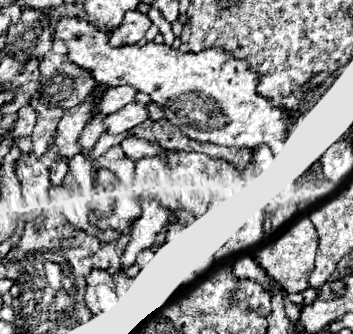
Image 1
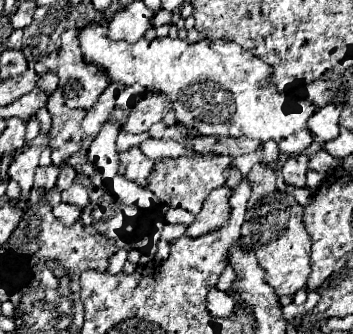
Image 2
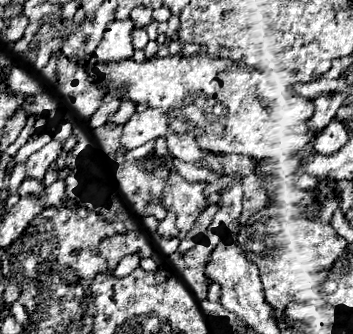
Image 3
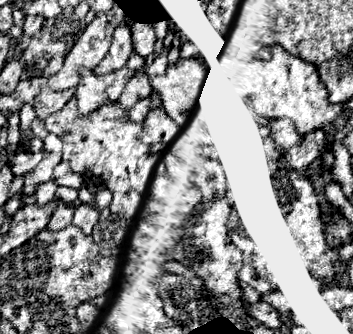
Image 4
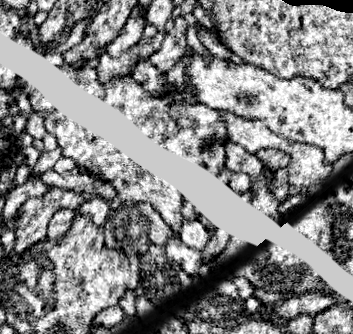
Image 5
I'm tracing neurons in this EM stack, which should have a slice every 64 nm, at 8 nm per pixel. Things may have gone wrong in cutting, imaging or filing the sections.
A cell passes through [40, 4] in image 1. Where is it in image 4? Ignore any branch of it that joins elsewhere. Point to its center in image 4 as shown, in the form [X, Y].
[49, 8]

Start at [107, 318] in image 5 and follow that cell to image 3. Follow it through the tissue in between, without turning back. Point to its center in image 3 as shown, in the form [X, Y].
[124, 269]

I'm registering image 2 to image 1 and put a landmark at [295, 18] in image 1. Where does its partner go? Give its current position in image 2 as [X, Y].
[301, 11]

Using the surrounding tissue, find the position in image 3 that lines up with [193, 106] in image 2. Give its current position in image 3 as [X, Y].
[184, 121]

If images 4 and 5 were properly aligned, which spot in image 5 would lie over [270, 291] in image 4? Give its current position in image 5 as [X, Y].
[267, 285]

